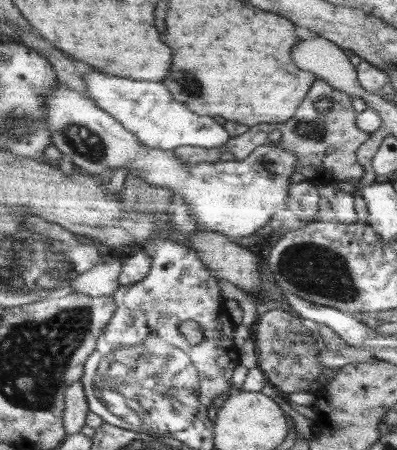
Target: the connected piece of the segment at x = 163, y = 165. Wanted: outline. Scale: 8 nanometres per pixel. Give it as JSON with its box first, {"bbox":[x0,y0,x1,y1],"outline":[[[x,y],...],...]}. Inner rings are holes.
{"bbox":[46,81,295,239],"outline":[[[58,81],[54,91],[46,98],[46,121],[52,131],[53,146],[67,155],[76,169],[87,174],[101,176],[106,171],[115,173],[118,169],[127,169],[127,175],[135,175],[147,185],[153,187],[165,187],[171,191],[172,201],[179,197],[183,205],[189,209],[192,223],[199,229],[203,227],[206,231],[217,233],[229,239],[251,236],[253,231],[267,221],[271,221],[271,215],[287,209],[289,202],[289,182],[295,157],[283,147],[275,144],[267,144],[253,151],[249,157],[243,160],[218,161],[213,163],[199,163],[198,165],[186,165],[182,163],[176,153],[171,149],[152,149],[142,145],[139,138],[133,132],[124,128],[124,125],[116,120],[103,108],[96,107],[93,99],[68,89],[65,84]]]}

